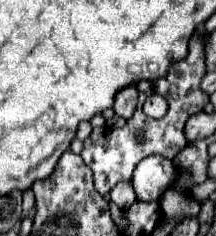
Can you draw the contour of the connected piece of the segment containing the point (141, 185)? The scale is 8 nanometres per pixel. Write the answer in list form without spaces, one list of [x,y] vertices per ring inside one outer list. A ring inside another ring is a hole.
[[[150,156],[142,160],[132,176],[138,200],[144,202],[158,200],[172,186],[174,176],[176,176],[176,168],[172,160],[166,160],[162,156]]]

